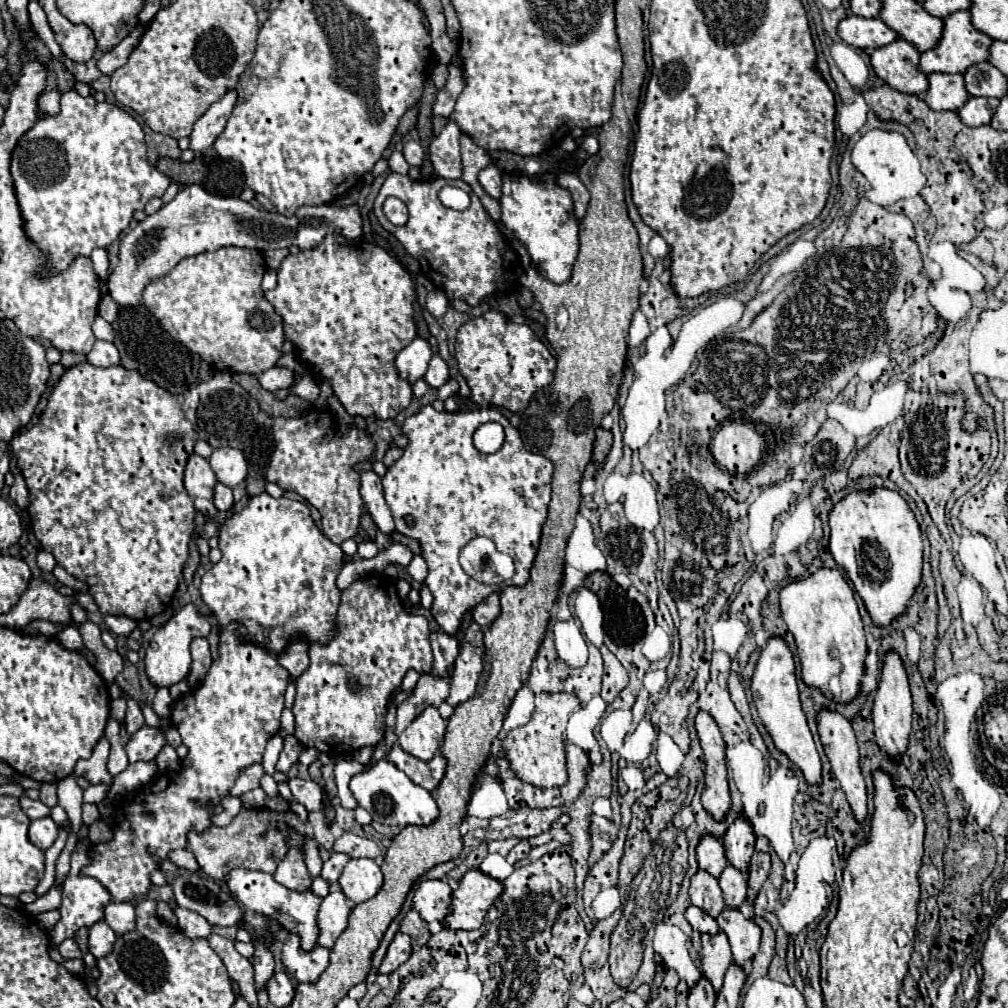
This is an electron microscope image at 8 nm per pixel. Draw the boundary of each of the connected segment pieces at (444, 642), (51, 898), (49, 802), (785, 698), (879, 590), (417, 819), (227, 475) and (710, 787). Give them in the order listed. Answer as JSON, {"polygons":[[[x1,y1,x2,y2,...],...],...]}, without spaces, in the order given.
{"polygons":[[[442,630,432,632,430,640,434,650,434,666,430,672,434,672,434,676,446,676,446,672,452,670,454,660,458,658,458,642]],[[56,886,46,896,38,898,36,902,26,906,26,910,32,912,32,914,40,914,40,912,46,912,46,910,56,910,56,908,60,908,60,888,56,888]],[[42,784,42,788,40,788,40,800,48,808,56,806,56,802,58,802,58,798,56,798,56,784]],[[770,638,766,648,760,654,760,660,756,664,754,676,752,676,752,700,754,706,758,710,758,716,764,724,764,728,768,730,768,734,772,736,774,746,784,752,796,768,802,770,806,784,820,784,820,756,816,752,806,716,802,712,800,706,800,696,798,696,798,686,796,686,796,668,794,668,794,660,792,660,792,652,788,650,786,642,782,638]],[[876,488,870,492,852,492,840,500,830,512,830,554,836,564,840,564,848,578,852,580,856,592,860,594,872,622,876,626,890,626,890,622,902,616,908,606,914,590,920,584,922,576,922,538,920,526,908,508,906,500,888,488]],[[386,758,376,762,366,772,356,774,350,780,350,790,352,790,354,798,358,800,358,806,368,810,372,820,376,820,380,824,400,826,400,828,410,826,410,824,428,826,428,824,432,824,438,818,438,806,436,806,432,794,428,790,424,790,422,786,414,784,402,770,398,770]],[[230,446,214,448,208,462,210,462,218,482,222,482,230,488,244,482,244,478,246,478,248,464,246,464,242,450,238,450,238,448,230,448]],[[698,712,696,730,706,754,706,786,700,800,704,810,716,822,720,822,730,810,730,792,726,780,726,744,722,740,718,724,706,712]]]}

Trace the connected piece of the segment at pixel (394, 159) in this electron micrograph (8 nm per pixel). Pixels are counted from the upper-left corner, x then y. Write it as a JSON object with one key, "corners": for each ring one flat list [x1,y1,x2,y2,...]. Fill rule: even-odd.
{"corners":[[394,150,394,152,392,152,392,156,388,158,388,164,390,164,390,170,392,170,392,172,402,174,402,176,408,176,410,166,408,166,408,162,404,160,404,154,402,154,402,152]]}

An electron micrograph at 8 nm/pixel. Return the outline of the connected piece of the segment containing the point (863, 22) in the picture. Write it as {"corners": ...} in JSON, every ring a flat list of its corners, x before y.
{"corners":[[848,16,838,26,838,36,860,50,874,50,888,46,898,38,898,34,888,28,880,18,862,18,862,16]]}

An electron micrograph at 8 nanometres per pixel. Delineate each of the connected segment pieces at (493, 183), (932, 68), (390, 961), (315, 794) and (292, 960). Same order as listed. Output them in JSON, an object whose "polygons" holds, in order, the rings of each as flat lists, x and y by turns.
{"polygons":[[[488,166,484,170,480,170,478,174,478,182,484,188,484,192,488,196,492,196,494,200,500,198,500,186,502,186,502,178,500,178,500,170,496,166]],[[968,10,954,12,952,16,948,16,944,20,944,32,942,32,938,46,920,56,920,70,926,74,932,74,932,72,946,72,946,74,960,72,960,74,964,74,970,66,988,60,990,44,992,44,992,38,972,26]],[[396,932,396,936,394,936,394,940,392,940,392,944,390,944,390,948,386,952,386,958,384,958,384,962,382,962,378,972,380,974,394,972,398,966,402,966,410,958,410,954,412,954,410,936,402,934,402,932]],[[292,778,288,780,290,790,294,794,294,798,306,806,308,812,316,812,322,810,322,788,312,782,312,780,302,780,302,778]],[[290,934,288,940,284,942,282,964,284,964,284,968,286,968,286,972,290,974,292,980,312,984,326,970,328,956,330,956,330,950,322,948,322,946,316,946,312,952,300,950,298,936]]]}

